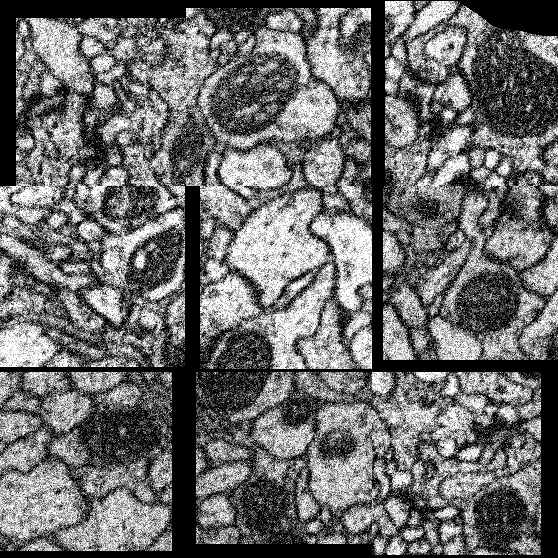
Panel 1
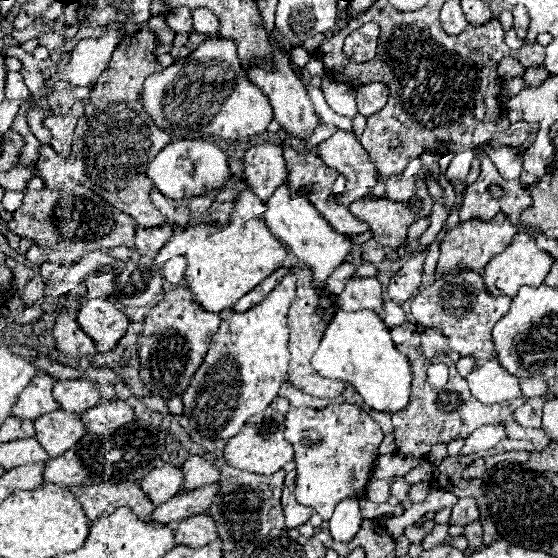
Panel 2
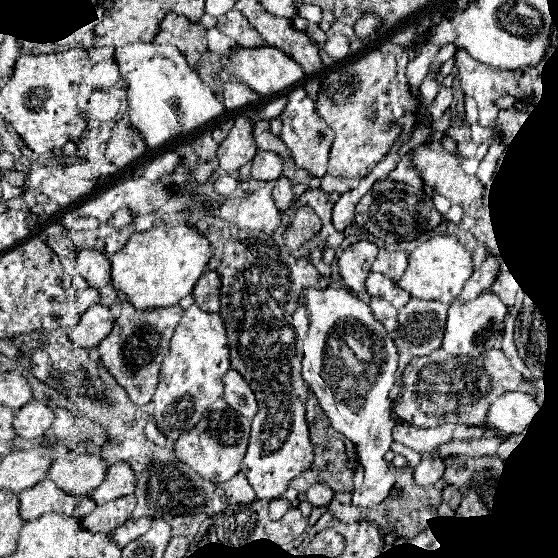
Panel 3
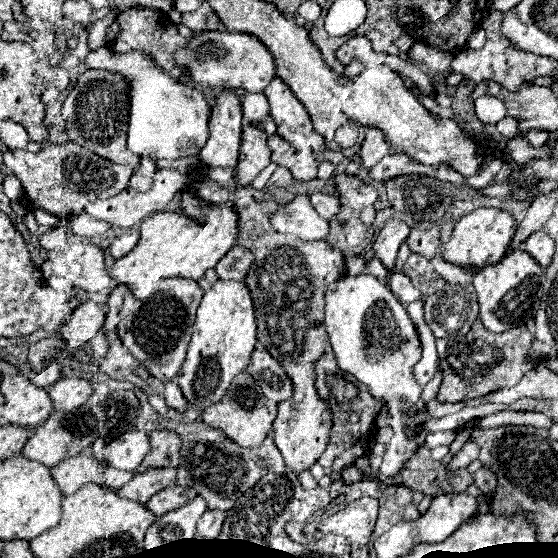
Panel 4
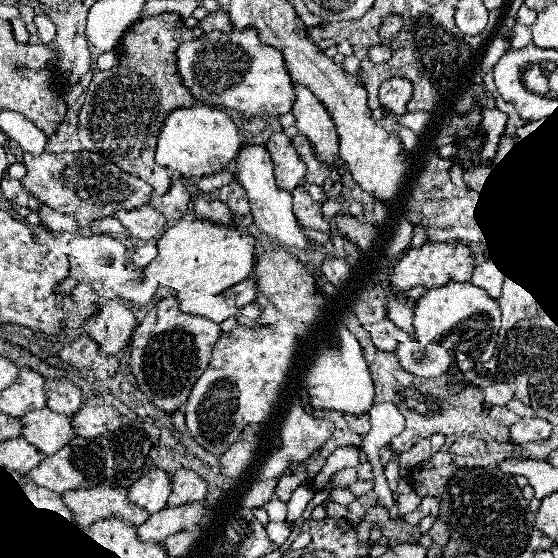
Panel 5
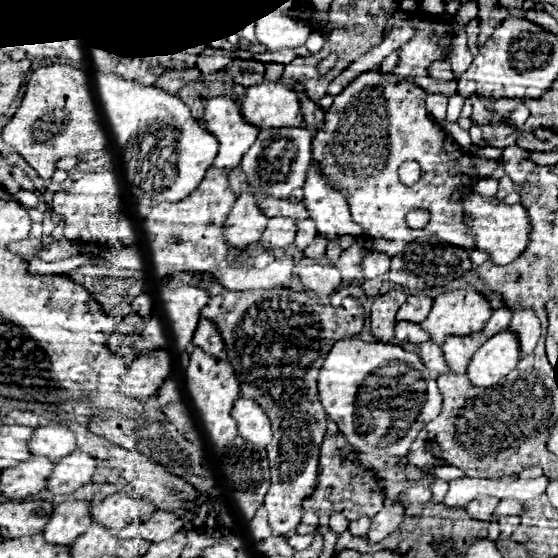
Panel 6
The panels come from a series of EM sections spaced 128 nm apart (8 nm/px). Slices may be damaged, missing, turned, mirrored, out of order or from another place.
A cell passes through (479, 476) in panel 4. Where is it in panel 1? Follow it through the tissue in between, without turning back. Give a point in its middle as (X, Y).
(456, 549)

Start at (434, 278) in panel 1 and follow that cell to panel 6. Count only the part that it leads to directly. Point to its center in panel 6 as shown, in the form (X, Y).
(383, 311)

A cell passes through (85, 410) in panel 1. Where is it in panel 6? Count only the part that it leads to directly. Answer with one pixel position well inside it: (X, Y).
(17, 483)

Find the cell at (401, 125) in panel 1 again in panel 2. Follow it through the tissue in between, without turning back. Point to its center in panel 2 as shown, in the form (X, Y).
(344, 152)

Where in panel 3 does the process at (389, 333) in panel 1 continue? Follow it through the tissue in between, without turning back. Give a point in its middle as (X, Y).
(367, 415)

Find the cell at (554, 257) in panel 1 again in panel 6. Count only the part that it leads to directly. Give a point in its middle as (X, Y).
(465, 311)

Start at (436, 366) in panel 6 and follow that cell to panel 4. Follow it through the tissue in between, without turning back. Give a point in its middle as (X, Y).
(401, 286)

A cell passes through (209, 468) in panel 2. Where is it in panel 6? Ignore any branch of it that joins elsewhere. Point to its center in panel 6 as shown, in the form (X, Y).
(162, 525)

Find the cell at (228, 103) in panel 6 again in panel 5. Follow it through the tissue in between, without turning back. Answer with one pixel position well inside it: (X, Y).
(273, 210)

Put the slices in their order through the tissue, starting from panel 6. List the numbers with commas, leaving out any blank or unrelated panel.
6, 3, 4, 5, 2, 1

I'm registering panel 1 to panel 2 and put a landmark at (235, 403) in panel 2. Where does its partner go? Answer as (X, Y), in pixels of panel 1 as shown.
(255, 394)

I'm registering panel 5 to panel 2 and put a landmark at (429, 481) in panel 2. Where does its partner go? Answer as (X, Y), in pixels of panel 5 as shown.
(388, 474)

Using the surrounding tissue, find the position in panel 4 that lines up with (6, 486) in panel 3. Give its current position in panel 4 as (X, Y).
(32, 472)

